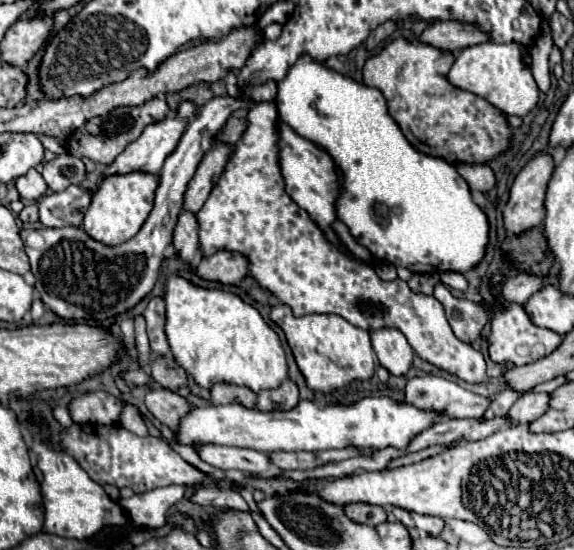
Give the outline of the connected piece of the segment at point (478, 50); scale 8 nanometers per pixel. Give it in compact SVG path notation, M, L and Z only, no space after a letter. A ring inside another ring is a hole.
M480 43L466 47L462 53L456 55L456 61L448 73L448 81L464 91L470 91L494 107L502 109L506 115L520 115L524 117L530 113L538 103L538 85L532 77L530 65L524 61L526 51L518 43Z

